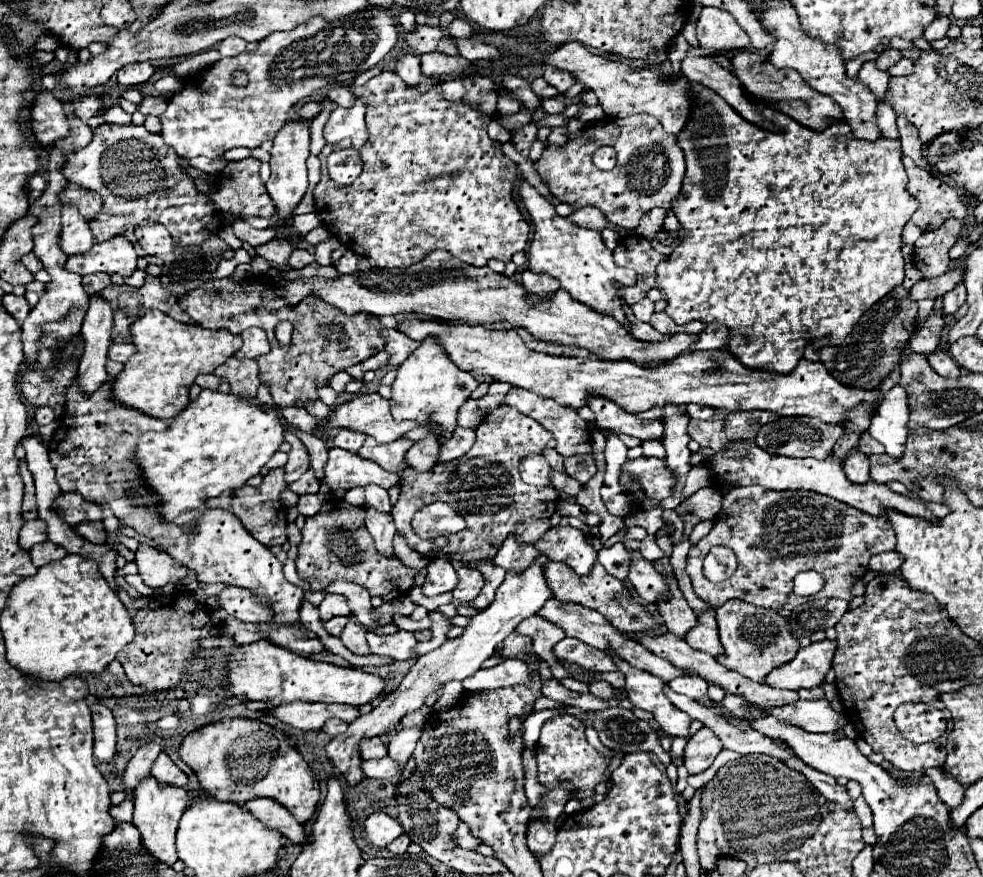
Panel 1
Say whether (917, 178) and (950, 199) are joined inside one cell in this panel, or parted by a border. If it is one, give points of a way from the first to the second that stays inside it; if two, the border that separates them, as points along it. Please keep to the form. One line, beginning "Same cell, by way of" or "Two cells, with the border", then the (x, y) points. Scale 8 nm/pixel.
Same cell, by way of (932, 190)

